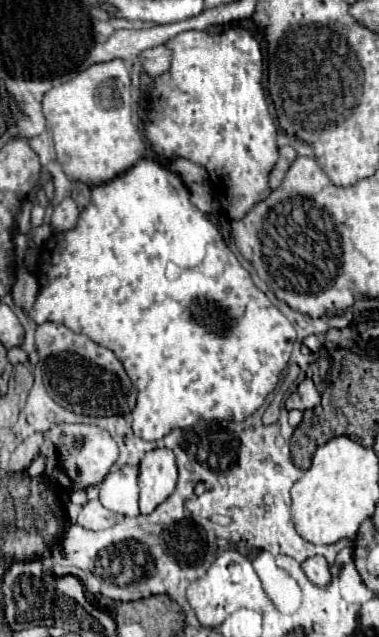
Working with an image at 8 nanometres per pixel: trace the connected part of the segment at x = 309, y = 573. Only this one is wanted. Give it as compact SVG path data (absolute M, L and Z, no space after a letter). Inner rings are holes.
M316 555L316 557L310 557L302 563L302 569L306 573L306 577L318 585L318 587L324 587L330 583L330 569L328 569L328 563L324 557Z

